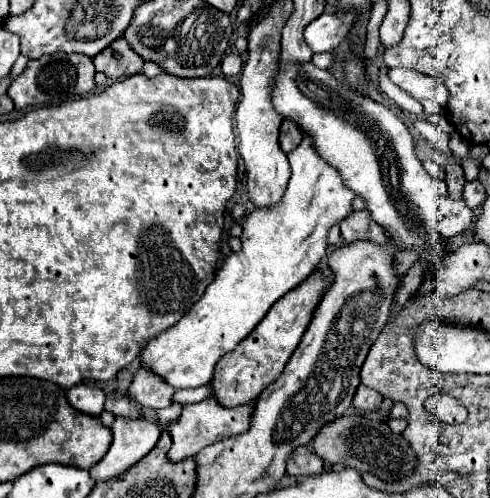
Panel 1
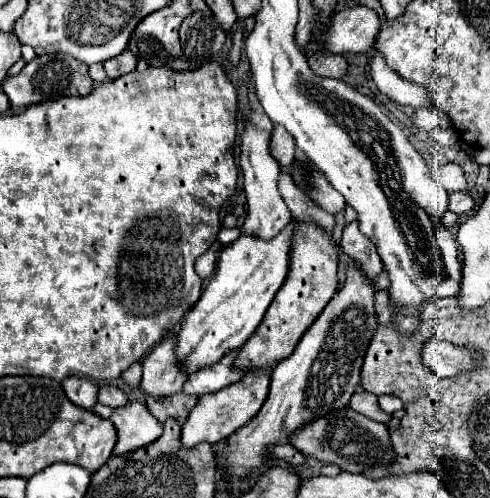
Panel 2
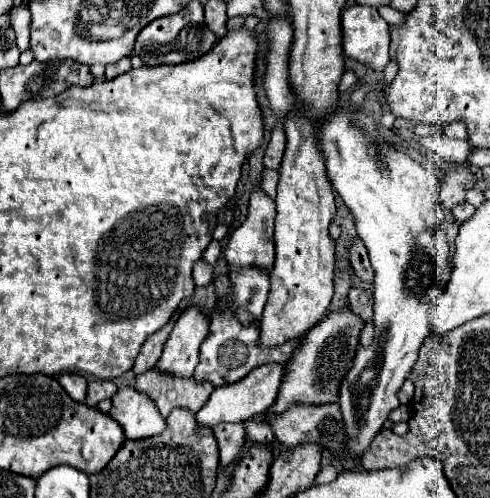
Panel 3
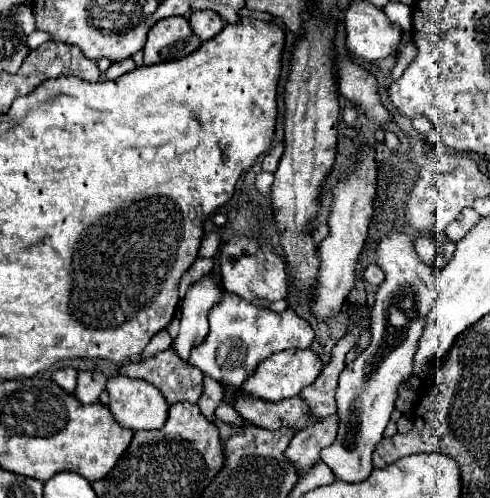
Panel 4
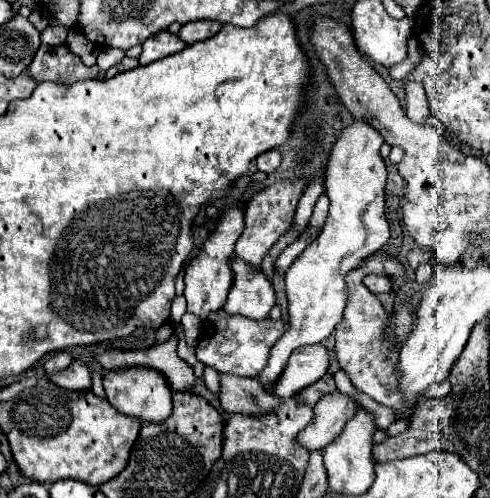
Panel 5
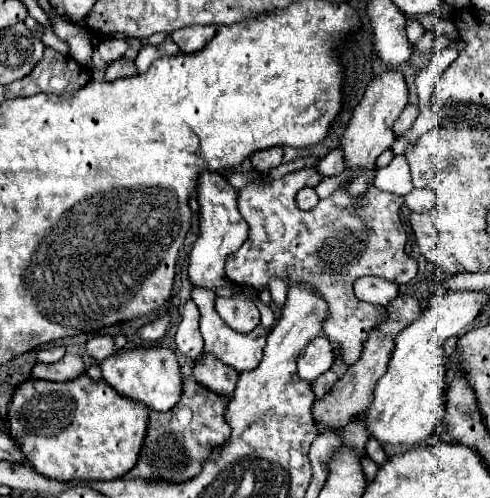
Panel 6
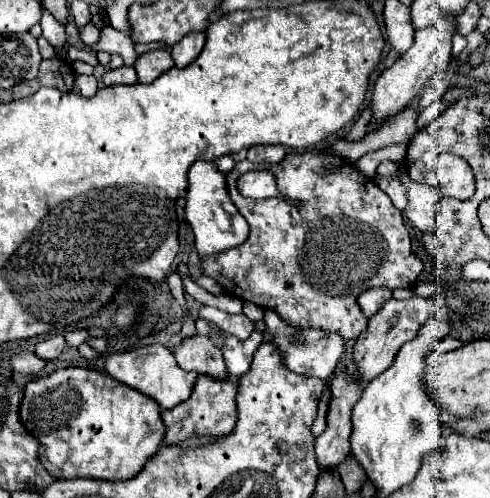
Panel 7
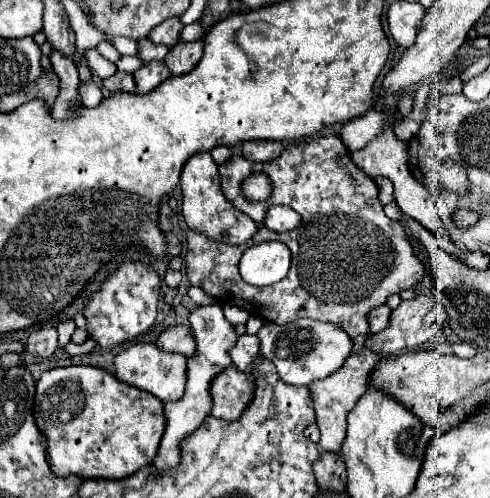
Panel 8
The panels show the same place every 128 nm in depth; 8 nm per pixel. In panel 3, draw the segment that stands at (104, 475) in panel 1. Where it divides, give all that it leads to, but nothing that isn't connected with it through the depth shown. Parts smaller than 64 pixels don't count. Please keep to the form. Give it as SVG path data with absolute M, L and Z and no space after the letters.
M120 388L112 396L110 416L122 426L126 440L142 440L162 434L166 420L160 416L156 404L134 388Z

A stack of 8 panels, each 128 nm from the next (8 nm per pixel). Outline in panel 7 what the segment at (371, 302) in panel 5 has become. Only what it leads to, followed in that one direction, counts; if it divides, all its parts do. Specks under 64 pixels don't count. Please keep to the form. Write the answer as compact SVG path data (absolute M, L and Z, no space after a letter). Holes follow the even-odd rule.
M302 152L288 154L280 164L252 164L242 160L226 174L228 192L234 206L250 224L250 236L244 244L230 248L218 256L202 260L202 270L206 276L218 280L224 294L236 296L244 302L254 302L264 308L280 312L284 322L292 326L316 328L326 332L338 332L344 340L356 340L360 332L366 330L368 318L356 302L356 296L368 288L412 288L422 272L422 260L410 250L410 236L402 222L400 210L390 202L374 180L356 172L354 164L338 158L326 156L324 152ZM250 170L268 170L276 178L276 188L280 196L252 200L244 198L236 184L238 178ZM286 198L298 198L302 206L290 206Z

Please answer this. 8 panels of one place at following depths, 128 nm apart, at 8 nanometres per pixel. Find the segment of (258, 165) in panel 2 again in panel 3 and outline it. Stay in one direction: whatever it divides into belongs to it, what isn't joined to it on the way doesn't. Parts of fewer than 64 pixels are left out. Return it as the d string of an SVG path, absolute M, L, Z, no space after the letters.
M260 184L254 186L252 194L250 194L250 212L246 216L246 220L230 234L224 256L228 262L228 268L232 264L238 266L260 266L260 268L272 268L274 264L274 218L276 218L276 206L274 206L274 198L270 198Z

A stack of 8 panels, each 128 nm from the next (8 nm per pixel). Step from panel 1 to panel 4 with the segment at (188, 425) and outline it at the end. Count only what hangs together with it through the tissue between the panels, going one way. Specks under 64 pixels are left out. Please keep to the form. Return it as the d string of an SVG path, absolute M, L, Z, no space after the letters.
M310 348L276 352L272 358L264 360L260 364L260 368L256 368L256 372L252 376L248 376L248 380L244 382L244 388L238 388L230 398L226 398L226 404L234 406L234 402L242 394L252 396L252 398L260 398L260 400L268 400L268 402L278 402L278 400L284 400L284 398L292 398L292 396L300 394L302 388L312 384L316 380L316 376L320 374L320 370L322 370L322 360Z

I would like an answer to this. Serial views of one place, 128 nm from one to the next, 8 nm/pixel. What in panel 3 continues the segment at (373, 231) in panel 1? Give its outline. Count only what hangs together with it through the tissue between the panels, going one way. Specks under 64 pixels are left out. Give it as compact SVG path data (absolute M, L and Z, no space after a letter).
M360 238L352 240L352 244L348 248L348 256L350 256L350 266L352 266L354 274L364 282L372 282L374 272L372 272L370 260L368 260L368 250L364 248L364 242Z

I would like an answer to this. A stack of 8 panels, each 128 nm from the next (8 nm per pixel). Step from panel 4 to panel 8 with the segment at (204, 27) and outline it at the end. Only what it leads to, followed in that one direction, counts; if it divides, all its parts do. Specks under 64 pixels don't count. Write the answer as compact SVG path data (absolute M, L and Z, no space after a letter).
M196 40L196 42L178 42L164 58L166 66L170 68L170 72L174 76L180 76L180 74L186 74L190 72L202 58L202 48L204 48L204 42L202 40Z

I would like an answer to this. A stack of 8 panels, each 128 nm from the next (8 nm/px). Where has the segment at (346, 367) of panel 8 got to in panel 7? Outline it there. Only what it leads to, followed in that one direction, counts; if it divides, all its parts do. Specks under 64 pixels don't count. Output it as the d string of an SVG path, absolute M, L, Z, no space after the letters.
M334 374L330 378L330 388L332 388L332 402L328 408L328 418L326 418L326 430L316 438L314 452L316 452L316 462L320 470L336 470L336 466L350 454L350 432L352 432L352 406L360 400L364 386L358 384L356 376L348 378L344 374Z

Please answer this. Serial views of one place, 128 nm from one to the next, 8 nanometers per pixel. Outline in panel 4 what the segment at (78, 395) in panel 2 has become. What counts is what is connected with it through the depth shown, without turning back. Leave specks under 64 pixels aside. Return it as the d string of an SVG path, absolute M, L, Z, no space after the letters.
M62 368L62 370L58 370L58 372L54 372L54 376L52 376L52 380L58 384L58 386L62 386L68 394L74 394L74 388L76 388L76 370L72 370L72 368Z

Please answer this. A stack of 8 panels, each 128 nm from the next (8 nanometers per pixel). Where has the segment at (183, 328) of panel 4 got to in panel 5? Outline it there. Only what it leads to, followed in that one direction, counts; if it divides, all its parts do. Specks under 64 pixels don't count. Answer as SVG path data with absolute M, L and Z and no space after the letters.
M228 208L220 222L216 224L214 234L206 240L204 248L198 252L196 260L190 260L190 266L186 270L184 282L186 282L186 302L188 312L196 314L198 318L206 320L212 312L218 312L224 306L224 300L228 296L228 288L232 286L232 272L230 272L230 258L234 256L234 244L244 228L244 212L240 208Z

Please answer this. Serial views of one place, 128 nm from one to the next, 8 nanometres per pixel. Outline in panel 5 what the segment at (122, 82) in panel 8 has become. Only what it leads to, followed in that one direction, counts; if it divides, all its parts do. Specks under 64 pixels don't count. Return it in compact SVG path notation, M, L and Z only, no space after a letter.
M124 56L124 58L122 58L118 64L116 64L116 66L108 68L106 78L112 78L112 76L116 76L116 74L120 74L120 72L126 72L126 70L132 70L132 68L136 68L136 66L138 66L138 60Z

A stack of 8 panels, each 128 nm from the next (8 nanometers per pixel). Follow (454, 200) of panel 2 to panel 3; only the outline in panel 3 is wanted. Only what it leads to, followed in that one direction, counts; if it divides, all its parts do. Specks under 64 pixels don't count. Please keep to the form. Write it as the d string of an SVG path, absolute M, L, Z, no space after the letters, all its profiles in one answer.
M464 202L464 204L456 204L456 208L452 208L452 216L454 216L454 220L458 220L458 222L464 222L464 220L468 220L472 214L474 214L474 206L472 204L468 204L468 202Z

